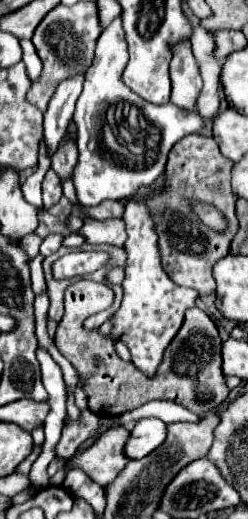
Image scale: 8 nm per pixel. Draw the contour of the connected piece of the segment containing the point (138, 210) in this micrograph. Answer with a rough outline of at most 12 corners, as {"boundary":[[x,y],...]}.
{"boundary":[[145,197],[127,203],[113,341],[153,377],[199,293],[163,271]]}

